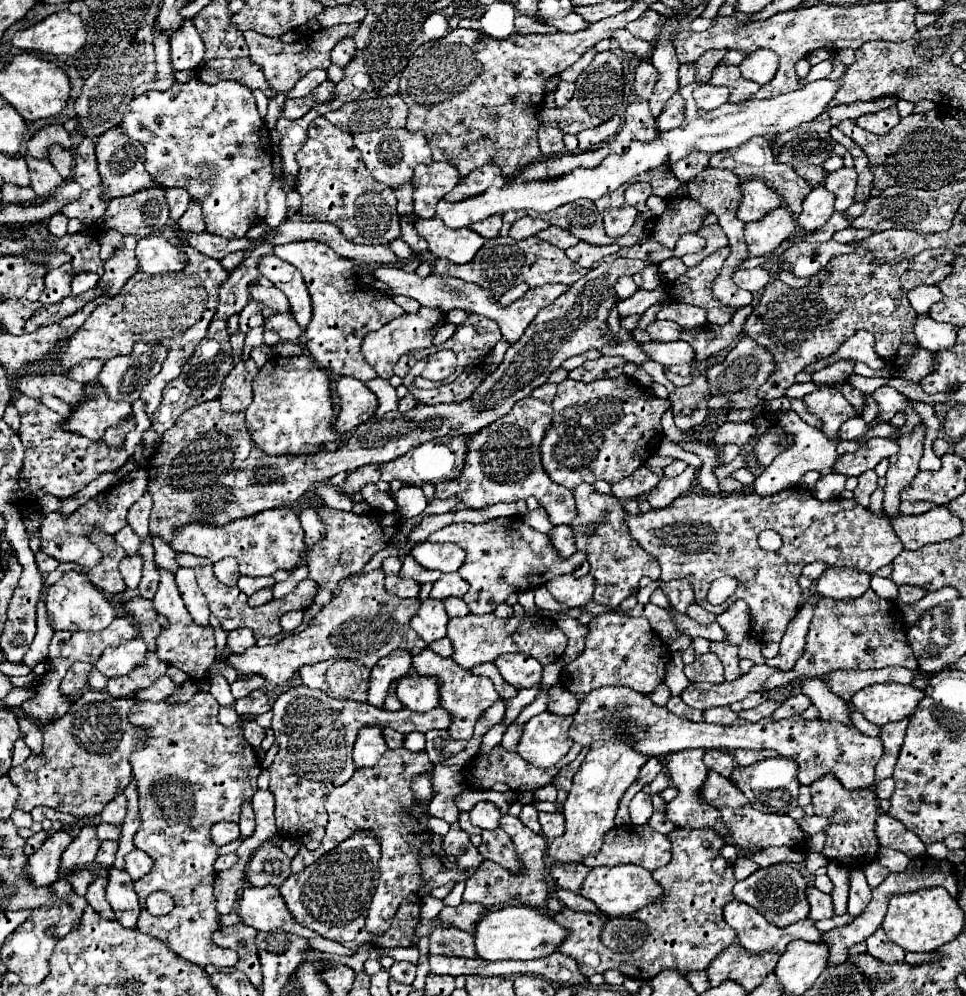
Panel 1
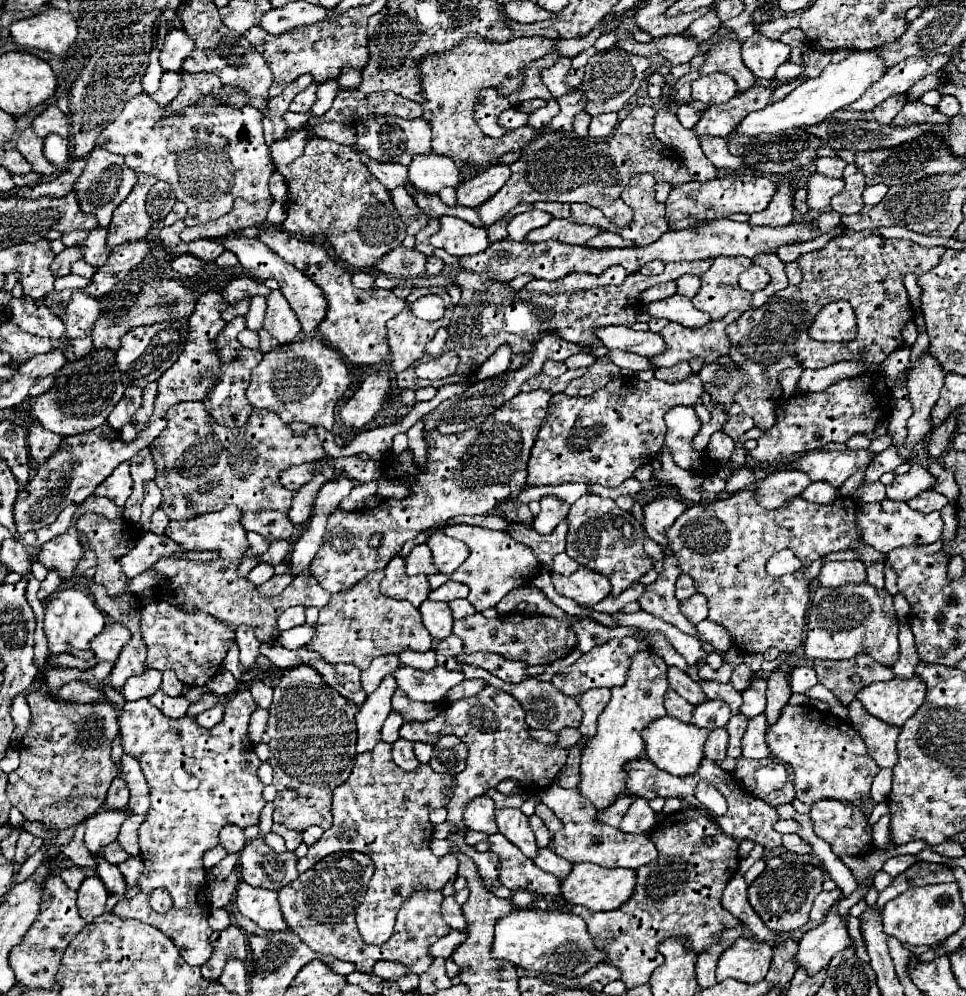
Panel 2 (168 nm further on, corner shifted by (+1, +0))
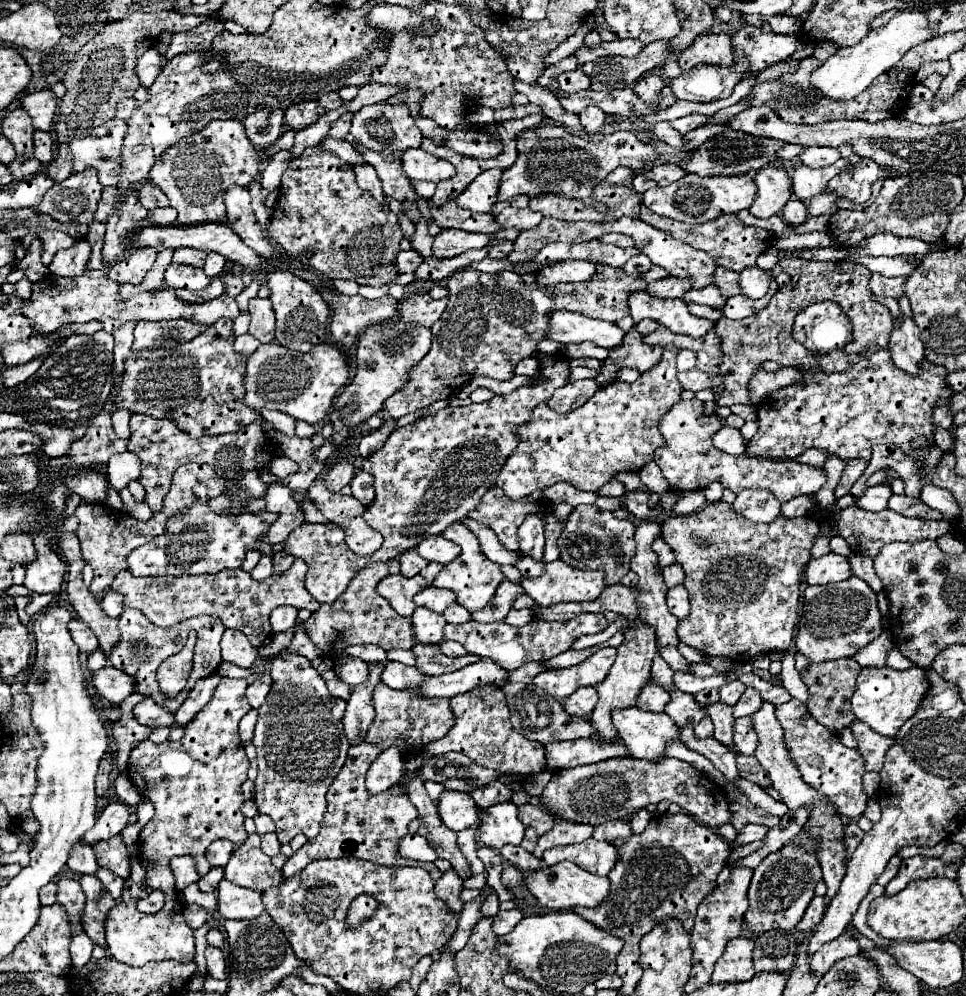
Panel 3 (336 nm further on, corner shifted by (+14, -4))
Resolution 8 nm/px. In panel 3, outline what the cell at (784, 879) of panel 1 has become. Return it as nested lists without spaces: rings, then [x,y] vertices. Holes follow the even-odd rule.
[[[793,844],[765,856],[755,868],[749,886],[749,910],[745,912],[745,924],[751,932],[763,934],[769,930],[785,930],[797,926],[803,918],[807,904],[815,896],[815,886],[821,882],[821,868],[815,856]]]

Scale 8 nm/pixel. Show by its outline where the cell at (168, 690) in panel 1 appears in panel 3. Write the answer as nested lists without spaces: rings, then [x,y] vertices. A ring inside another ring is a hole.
[[[105,666],[93,674],[91,682],[103,700],[107,700],[109,704],[121,704],[137,688],[137,684],[133,680],[135,680],[133,676],[121,672],[113,666]]]

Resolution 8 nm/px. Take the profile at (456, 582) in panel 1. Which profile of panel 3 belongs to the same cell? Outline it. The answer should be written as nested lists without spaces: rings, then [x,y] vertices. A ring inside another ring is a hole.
[[[427,586],[419,594],[415,594],[415,604],[417,606],[425,606],[425,608],[435,610],[435,612],[443,612],[453,602],[455,602],[455,594],[451,590],[445,590],[445,588]]]

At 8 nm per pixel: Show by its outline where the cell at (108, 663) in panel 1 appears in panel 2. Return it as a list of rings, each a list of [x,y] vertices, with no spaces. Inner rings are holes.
[[[106,622],[104,630],[90,642],[90,648],[98,660],[116,662],[122,646],[128,640],[130,640],[130,632],[126,630],[126,626],[118,622]]]

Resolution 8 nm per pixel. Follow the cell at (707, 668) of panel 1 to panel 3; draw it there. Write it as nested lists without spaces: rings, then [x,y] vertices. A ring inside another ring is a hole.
[[[713,702],[707,706],[707,714],[713,720],[715,726],[715,738],[719,742],[725,742],[727,746],[733,746],[733,710],[731,706],[723,704],[723,702]]]

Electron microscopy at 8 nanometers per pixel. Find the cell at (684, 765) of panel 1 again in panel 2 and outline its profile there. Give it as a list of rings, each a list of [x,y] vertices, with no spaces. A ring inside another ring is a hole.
[[[662,716],[658,720],[654,720],[650,726],[646,726],[646,730],[642,730],[642,738],[646,744],[646,756],[648,760],[652,760],[658,768],[674,774],[674,776],[684,776],[684,774],[692,774],[694,770],[698,770],[700,760],[702,760],[702,752],[704,752],[704,742],[708,738],[706,728],[698,728],[690,722],[678,722],[676,718],[670,716]]]

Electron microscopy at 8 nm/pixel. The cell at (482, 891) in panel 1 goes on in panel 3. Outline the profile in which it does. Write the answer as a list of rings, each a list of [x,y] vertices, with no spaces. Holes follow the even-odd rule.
[[[501,802],[481,812],[481,826],[477,830],[479,842],[501,850],[507,844],[521,844],[525,826],[517,818],[513,802]]]

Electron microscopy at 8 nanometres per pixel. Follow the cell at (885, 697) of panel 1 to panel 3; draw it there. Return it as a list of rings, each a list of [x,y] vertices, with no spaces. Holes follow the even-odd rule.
[[[913,666],[909,670],[893,670],[893,668],[863,668],[857,676],[857,686],[851,698],[851,712],[865,722],[871,730],[881,736],[895,736],[899,728],[911,718],[921,704],[927,692],[925,670]]]

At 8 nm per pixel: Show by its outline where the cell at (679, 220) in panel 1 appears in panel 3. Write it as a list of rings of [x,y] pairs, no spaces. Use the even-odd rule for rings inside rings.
[[[685,174],[681,180],[665,188],[653,188],[643,194],[643,202],[649,210],[653,210],[659,216],[667,216],[687,224],[701,224],[723,214],[733,214],[743,208],[751,208],[755,198],[757,198],[757,186],[751,176],[701,178],[697,174]]]

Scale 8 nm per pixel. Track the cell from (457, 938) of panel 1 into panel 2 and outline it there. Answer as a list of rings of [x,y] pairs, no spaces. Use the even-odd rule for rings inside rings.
[[[446,896],[442,902],[442,918],[452,930],[464,930],[466,928],[466,918],[462,914],[462,906],[456,904],[454,896]]]

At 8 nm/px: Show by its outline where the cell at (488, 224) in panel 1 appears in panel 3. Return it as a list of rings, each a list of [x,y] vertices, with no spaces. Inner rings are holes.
[[[541,124],[537,128],[523,132],[517,138],[517,150],[519,156],[515,164],[507,168],[501,176],[497,202],[507,202],[515,196],[537,198],[539,194],[555,194],[583,202],[585,206],[593,206],[599,214],[609,214],[609,208],[593,198],[593,190],[617,166],[633,168],[637,174],[655,180],[659,186],[667,186],[687,174],[677,164],[665,160],[665,156],[657,152],[655,144],[639,140],[637,132],[629,132],[629,130],[619,130],[605,136],[599,142],[593,142],[573,136],[563,126]]]

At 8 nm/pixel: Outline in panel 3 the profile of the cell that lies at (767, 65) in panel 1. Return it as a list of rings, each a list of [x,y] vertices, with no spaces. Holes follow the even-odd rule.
[[[743,26],[731,36],[733,48],[741,50],[749,62],[751,72],[761,72],[797,50],[797,36],[789,34],[765,34],[757,26]]]

